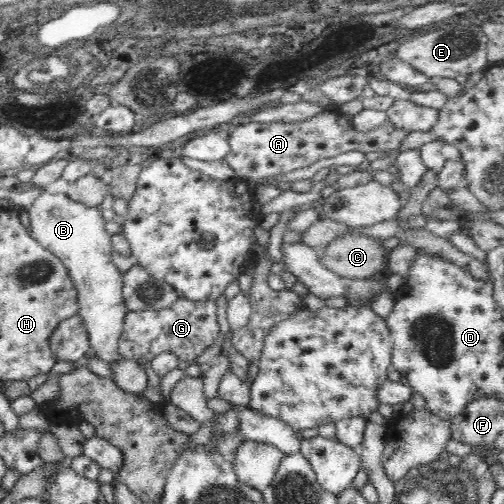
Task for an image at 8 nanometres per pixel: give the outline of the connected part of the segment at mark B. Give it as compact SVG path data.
M45 191L28 208L31 235L46 250L58 257L68 269L78 292L79 316L83 319L91 352L106 364L125 358L118 354L118 340L127 314L123 298L123 275L111 262L111 236L104 229L98 207L74 202L67 193Z

